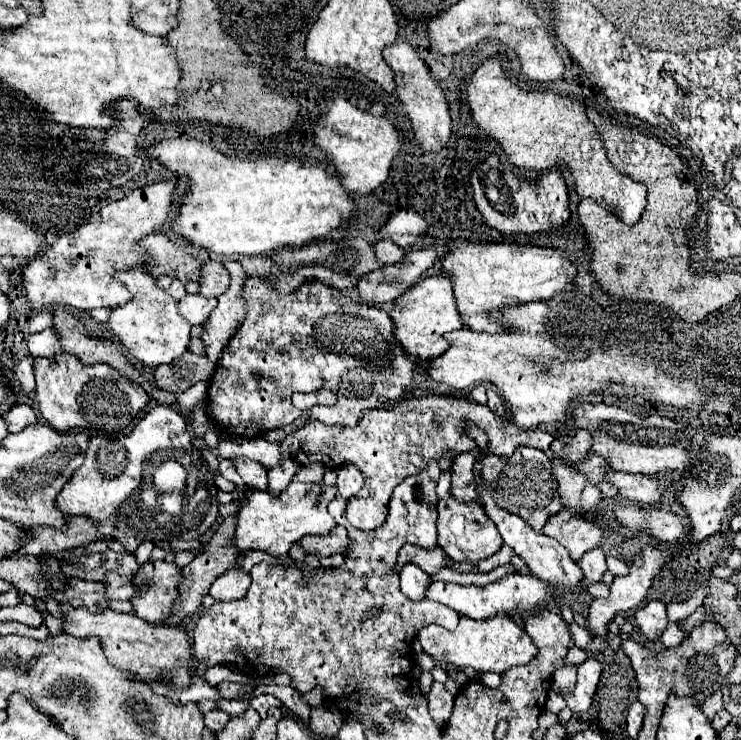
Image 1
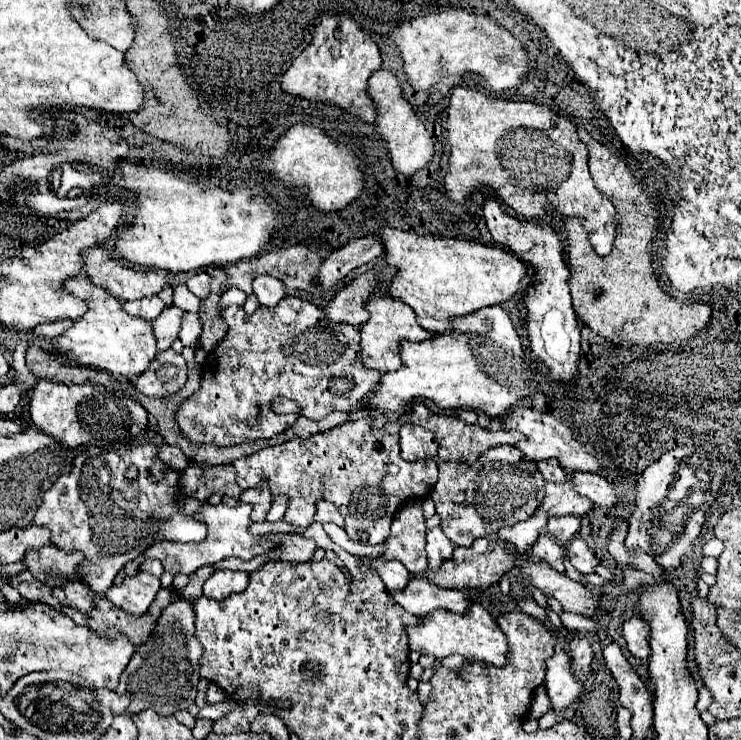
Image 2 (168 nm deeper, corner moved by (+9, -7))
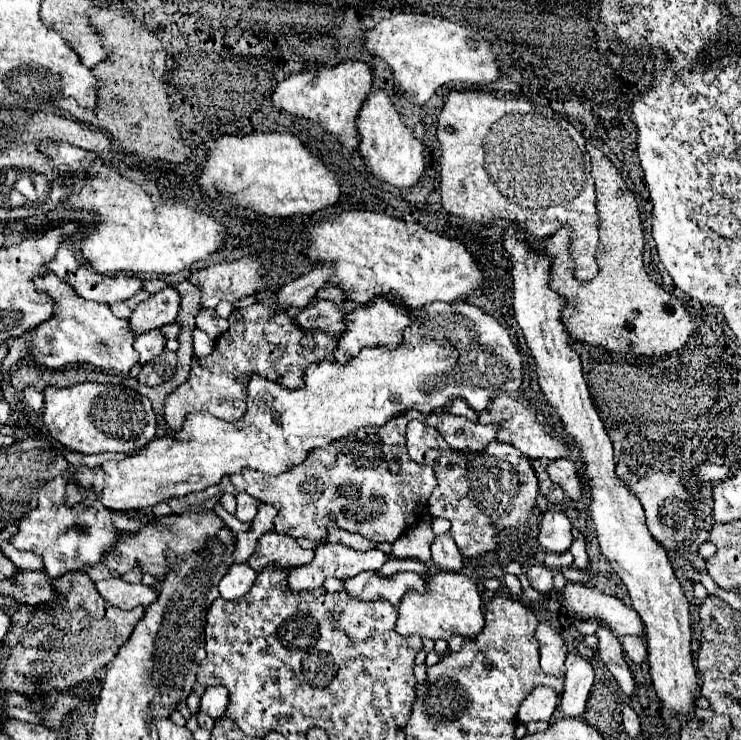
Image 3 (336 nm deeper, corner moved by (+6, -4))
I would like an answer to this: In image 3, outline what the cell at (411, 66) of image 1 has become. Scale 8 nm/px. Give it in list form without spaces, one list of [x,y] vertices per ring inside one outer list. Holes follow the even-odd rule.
[[[384,89],[376,91],[374,95],[368,95],[368,99],[364,101],[358,115],[358,135],[358,149],[364,159],[364,165],[376,179],[394,187],[412,187],[418,183],[426,167],[424,145],[412,135],[408,127],[404,127],[396,107],[390,103],[388,93]]]

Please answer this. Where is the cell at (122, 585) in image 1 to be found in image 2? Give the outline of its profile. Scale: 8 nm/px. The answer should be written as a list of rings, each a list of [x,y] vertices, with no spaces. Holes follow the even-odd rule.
[[[81,580],[69,582],[63,588],[53,588],[53,594],[59,598],[63,606],[75,608],[79,612],[91,612],[95,608],[95,600],[103,596],[103,594],[95,594],[91,586]]]

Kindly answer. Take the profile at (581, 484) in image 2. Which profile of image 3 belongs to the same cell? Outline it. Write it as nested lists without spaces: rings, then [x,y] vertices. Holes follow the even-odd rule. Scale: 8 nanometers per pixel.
[[[556,459],[556,461],[550,461],[546,465],[546,473],[548,477],[562,487],[562,491],[566,493],[566,497],[570,499],[580,499],[582,495],[582,489],[584,489],[584,483],[580,481],[578,473],[576,473],[576,463],[570,461],[570,459]]]

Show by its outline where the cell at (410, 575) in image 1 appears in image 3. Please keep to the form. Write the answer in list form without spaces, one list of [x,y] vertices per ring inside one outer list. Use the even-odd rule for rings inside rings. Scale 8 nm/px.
[[[322,543],[314,549],[314,559],[308,563],[308,565],[298,565],[298,567],[290,567],[288,569],[288,585],[294,593],[298,591],[310,591],[310,589],[318,589],[326,577],[336,577],[336,579],[342,579],[342,577],[354,577],[362,571],[376,571],[380,569],[384,563],[386,563],[388,555],[382,553],[380,549],[372,549],[372,551],[366,551],[366,553],[360,553],[360,551],[354,551],[346,545],[340,545],[340,543]]]

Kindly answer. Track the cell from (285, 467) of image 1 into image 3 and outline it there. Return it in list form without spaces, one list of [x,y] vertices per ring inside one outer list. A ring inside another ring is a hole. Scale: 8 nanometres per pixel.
[[[238,493],[236,495],[238,499],[238,509],[236,509],[236,517],[244,523],[252,523],[252,519],[256,517],[256,511],[258,511],[258,499],[254,499],[252,495],[248,493]]]

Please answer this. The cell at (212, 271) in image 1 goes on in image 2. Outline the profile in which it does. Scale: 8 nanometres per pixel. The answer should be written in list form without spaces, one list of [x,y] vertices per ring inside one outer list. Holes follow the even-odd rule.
[[[179,284],[179,286],[175,286],[173,304],[177,308],[183,308],[185,312],[199,312],[203,306],[203,300],[197,298],[195,294],[191,294],[191,290],[185,284]]]

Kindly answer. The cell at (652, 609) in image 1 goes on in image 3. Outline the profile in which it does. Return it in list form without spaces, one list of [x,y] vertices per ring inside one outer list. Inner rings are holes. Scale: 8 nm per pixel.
[[[622,637],[622,647],[624,647],[624,655],[632,661],[632,663],[642,663],[648,655],[646,649],[646,641],[642,637]]]

